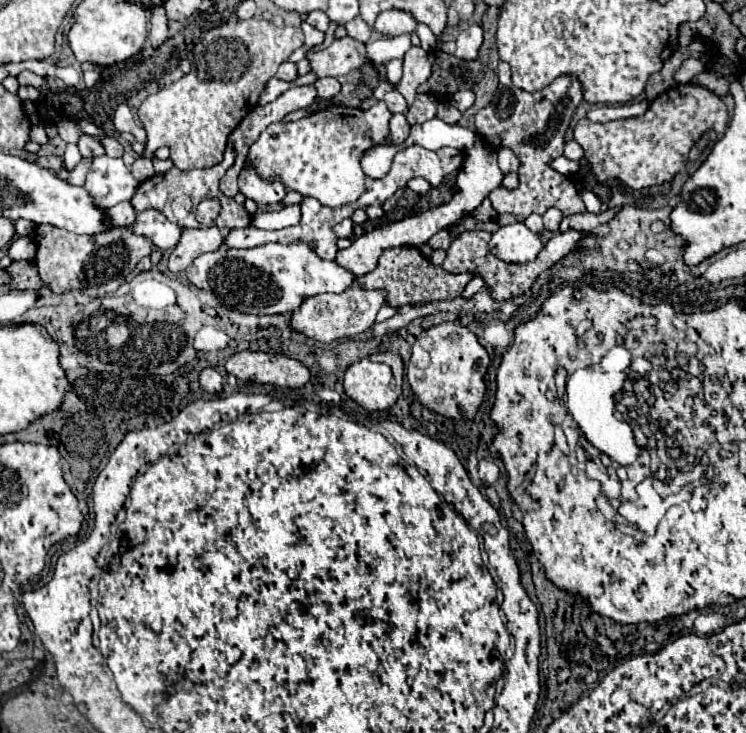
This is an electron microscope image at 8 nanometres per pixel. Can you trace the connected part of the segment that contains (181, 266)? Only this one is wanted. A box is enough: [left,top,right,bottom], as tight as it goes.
[169,227,223,273]

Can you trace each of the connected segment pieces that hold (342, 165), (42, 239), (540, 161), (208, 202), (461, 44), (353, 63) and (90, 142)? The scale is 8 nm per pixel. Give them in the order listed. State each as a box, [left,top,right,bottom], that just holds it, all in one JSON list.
[[245,101,391,207],[33,201,153,297],[475,61,586,227],[195,199,219,225],[455,25,483,61],[307,37,369,77],[77,135,105,159]]

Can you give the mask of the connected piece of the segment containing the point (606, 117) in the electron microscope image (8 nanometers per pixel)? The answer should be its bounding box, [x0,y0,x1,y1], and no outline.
[589,101,649,121]

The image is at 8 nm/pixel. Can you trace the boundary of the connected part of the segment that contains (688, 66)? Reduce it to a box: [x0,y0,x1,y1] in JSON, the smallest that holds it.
[675,59,705,83]

